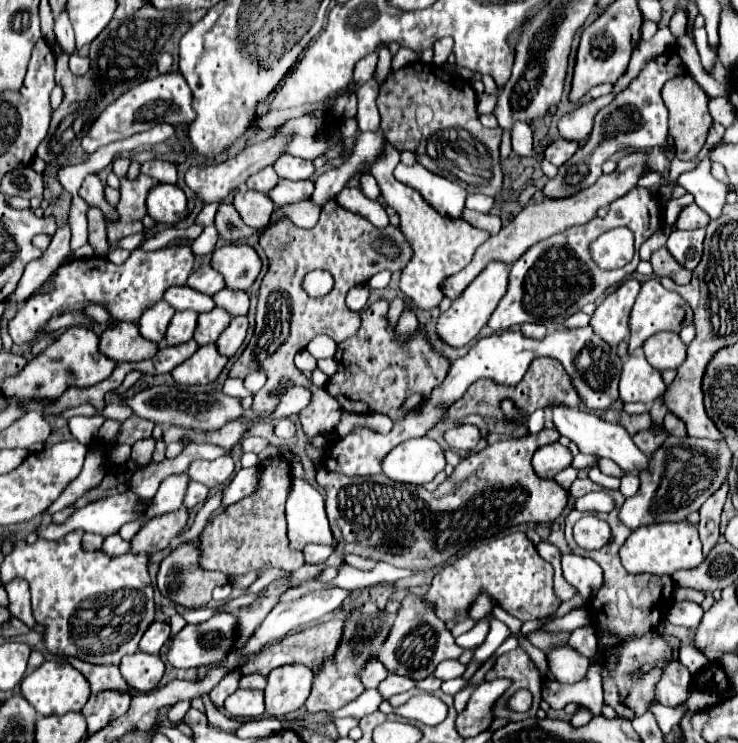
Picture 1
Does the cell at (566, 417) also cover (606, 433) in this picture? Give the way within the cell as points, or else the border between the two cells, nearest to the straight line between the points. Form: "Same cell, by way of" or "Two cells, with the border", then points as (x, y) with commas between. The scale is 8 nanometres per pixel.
Same cell, by way of (586, 430)

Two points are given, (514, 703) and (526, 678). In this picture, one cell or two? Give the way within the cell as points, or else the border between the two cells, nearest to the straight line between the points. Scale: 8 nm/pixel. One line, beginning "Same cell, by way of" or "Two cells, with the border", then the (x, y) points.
Two cells, with the border (508, 704), (512, 694), (515, 694), (519, 689), (527, 689), (529, 693), (533, 694), (533, 704), (525, 715)

